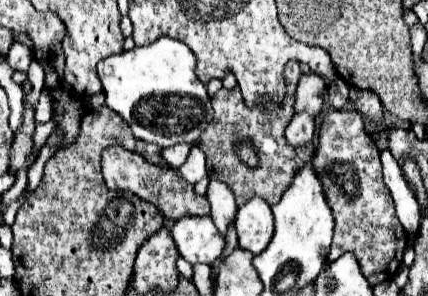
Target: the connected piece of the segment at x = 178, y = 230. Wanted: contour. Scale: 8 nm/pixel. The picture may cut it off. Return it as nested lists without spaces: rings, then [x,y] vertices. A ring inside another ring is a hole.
[[[184,216],[172,224],[170,234],[180,256],[190,264],[212,264],[224,250],[224,236],[210,216]]]

